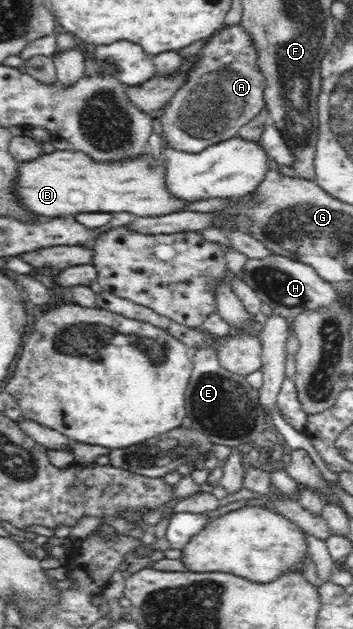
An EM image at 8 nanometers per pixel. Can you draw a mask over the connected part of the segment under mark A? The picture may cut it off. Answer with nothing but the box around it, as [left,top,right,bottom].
[160,24,265,154]

